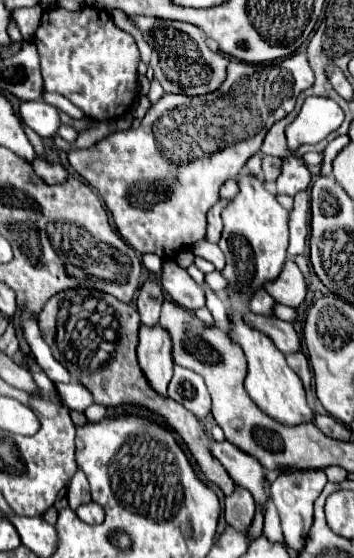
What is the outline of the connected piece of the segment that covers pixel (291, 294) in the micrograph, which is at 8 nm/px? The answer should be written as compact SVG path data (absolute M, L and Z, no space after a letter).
M292 259L286 261L282 275L274 283L266 283L266 291L270 295L274 295L274 299L279 304L294 308L298 308L304 303L304 299L306 299L304 289L306 289L304 275L300 273L298 265Z

